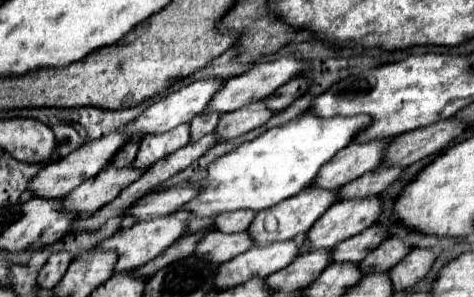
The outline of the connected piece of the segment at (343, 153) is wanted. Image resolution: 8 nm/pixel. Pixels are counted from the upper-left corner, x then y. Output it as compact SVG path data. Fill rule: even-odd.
M372 140L366 144L352 142L350 146L340 150L340 154L336 154L336 158L332 158L332 162L328 162L328 166L320 170L320 174L316 174L316 182L312 182L312 186L336 190L360 178L362 174L376 170L378 164L382 162L386 144L388 140Z

